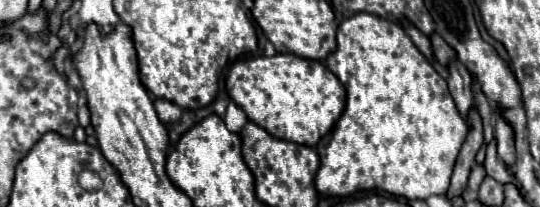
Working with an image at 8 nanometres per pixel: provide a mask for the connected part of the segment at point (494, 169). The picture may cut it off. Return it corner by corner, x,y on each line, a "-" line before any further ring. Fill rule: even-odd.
495,140
487,146
485,170
487,170
487,174
489,174
491,178
495,178
495,180
501,182
501,184
505,184
505,182
513,182
513,184
517,184
517,180
507,172
505,164
499,160
499,156
497,156
497,152
495,152

